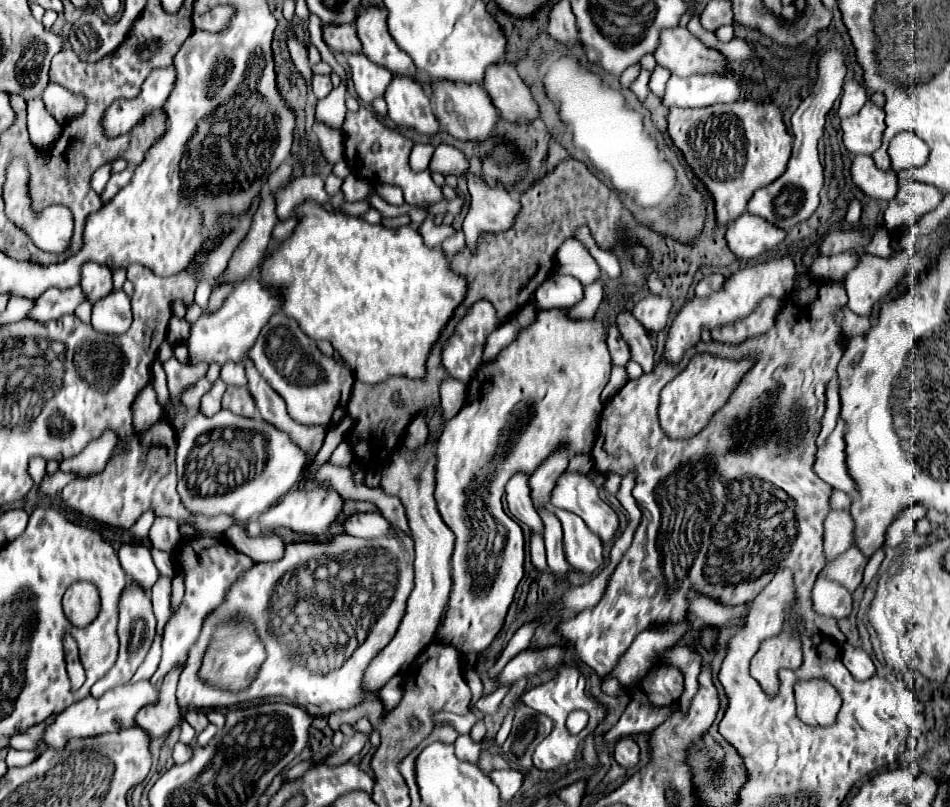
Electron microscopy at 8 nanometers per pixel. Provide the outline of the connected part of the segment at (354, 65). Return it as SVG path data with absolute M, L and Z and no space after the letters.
M355 54L349 58L351 78L359 100L371 104L375 98L383 98L387 84L391 82L391 72L383 66L373 64L365 54Z

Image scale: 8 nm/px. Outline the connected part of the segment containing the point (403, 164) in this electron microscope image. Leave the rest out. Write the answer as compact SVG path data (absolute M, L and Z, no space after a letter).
M361 106L357 112L347 112L345 124L343 124L343 136L345 136L345 158L355 170L355 174L379 184L395 184L403 190L405 202L415 204L415 206L431 206L443 200L441 188L433 182L431 172L413 172L409 168L409 152L413 148L413 142L405 138L403 134L387 128L383 122L375 118L375 114Z

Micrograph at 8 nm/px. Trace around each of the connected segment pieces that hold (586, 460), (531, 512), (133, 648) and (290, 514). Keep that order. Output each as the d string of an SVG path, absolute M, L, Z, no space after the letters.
M577 454L569 460L569 466L565 472L579 472L579 474L587 474L593 468L593 460L589 454Z
M515 474L507 482L507 504L515 518L525 522L531 532L543 534L543 520L533 508L531 492L529 492L529 476L527 474Z
M129 584L127 590L123 592L121 596L121 602L119 602L119 640L121 640L121 648L119 648L119 658L115 662L115 666L101 678L101 682L97 682L93 688L91 688L91 696L99 698L103 696L103 692L119 686L119 684L127 684L135 670L143 664L151 644L153 644L153 638L155 638L155 616L153 616L153 610L151 610L151 598L149 594L139 586L139 584Z
M309 484L301 490L293 490L289 494L285 494L277 506L273 506L271 510L263 512L263 516L249 520L247 522L247 534L251 537L260 534L269 534L277 528L293 528L293 532L299 534L323 534L327 532L327 528L337 522L337 518L343 514L343 506L345 506L345 498L339 496L335 490L329 490L325 486L317 486L317 484Z

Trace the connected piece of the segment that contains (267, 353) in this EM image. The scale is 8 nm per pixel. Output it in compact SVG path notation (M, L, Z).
M277 312L277 314L271 316L269 324L261 330L257 342L253 344L253 348L249 350L247 356L255 362L255 368L271 384L271 388L285 400L287 412L291 414L291 418L295 422L305 424L305 426L333 428L329 424L331 422L339 424L339 420L343 420L343 416L347 414L347 402L349 402L349 394L351 394L351 388L353 388L353 382L355 382L351 368L347 368L347 364L335 360L333 356L329 358L329 356L321 354L315 340L305 336L303 330L299 328L299 324L293 318L289 318L287 314Z

